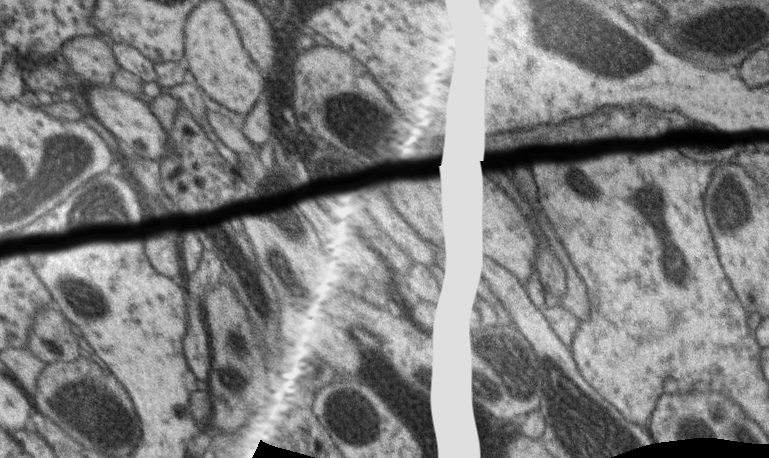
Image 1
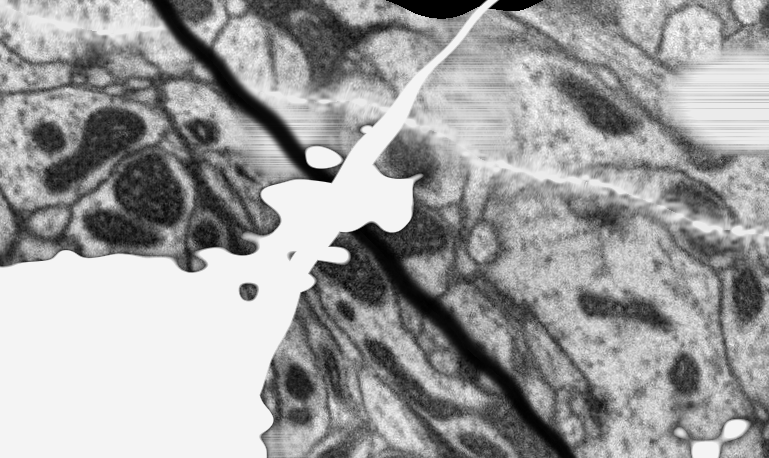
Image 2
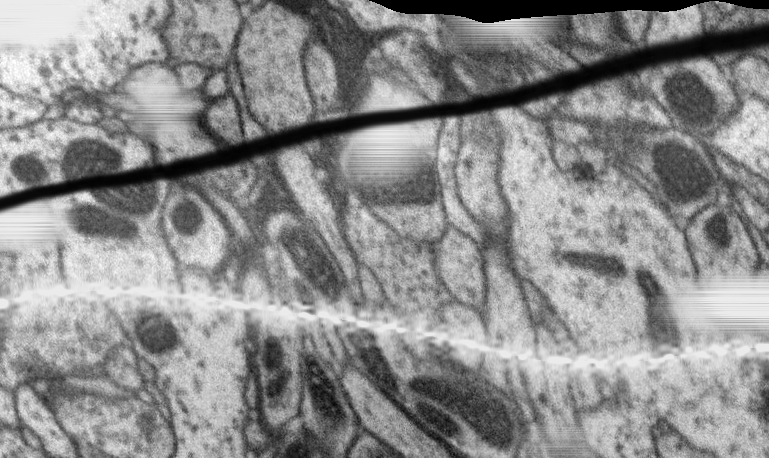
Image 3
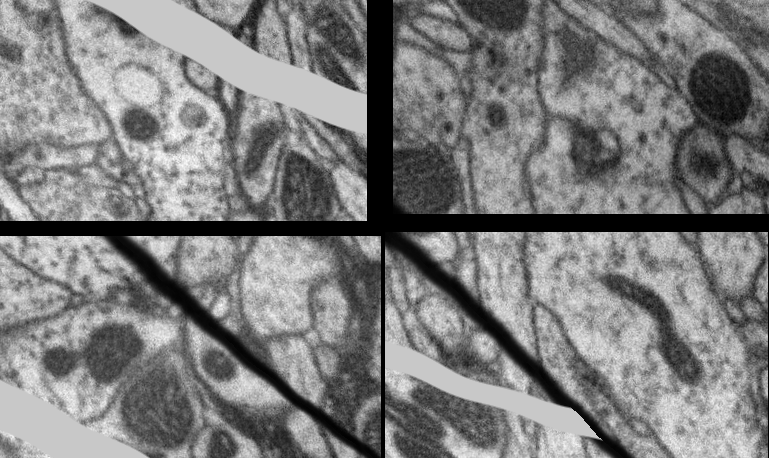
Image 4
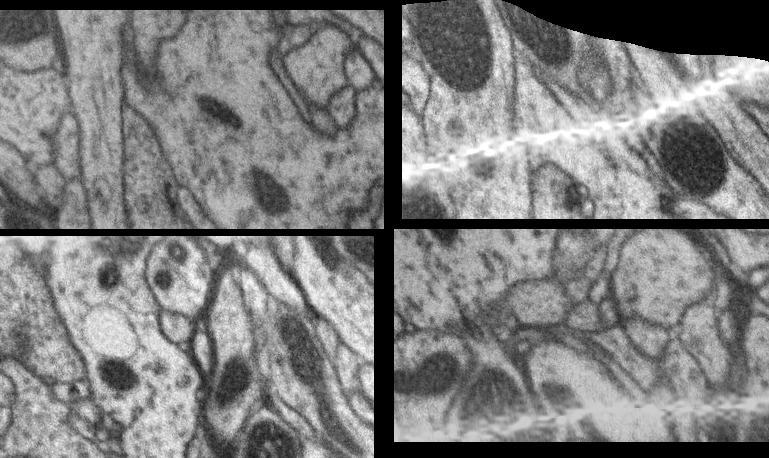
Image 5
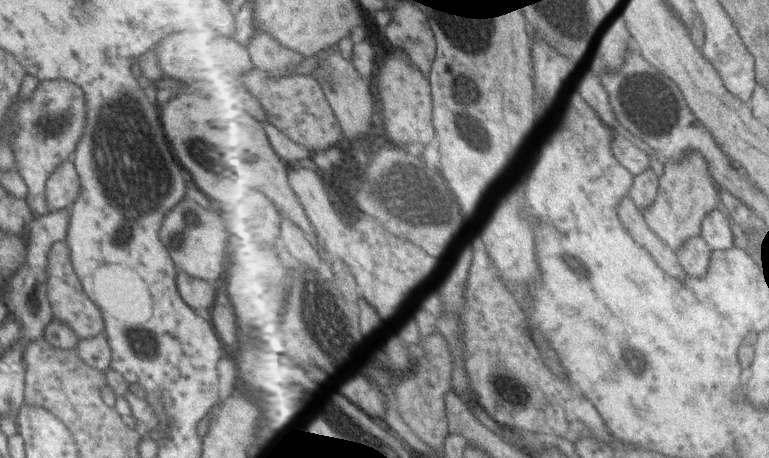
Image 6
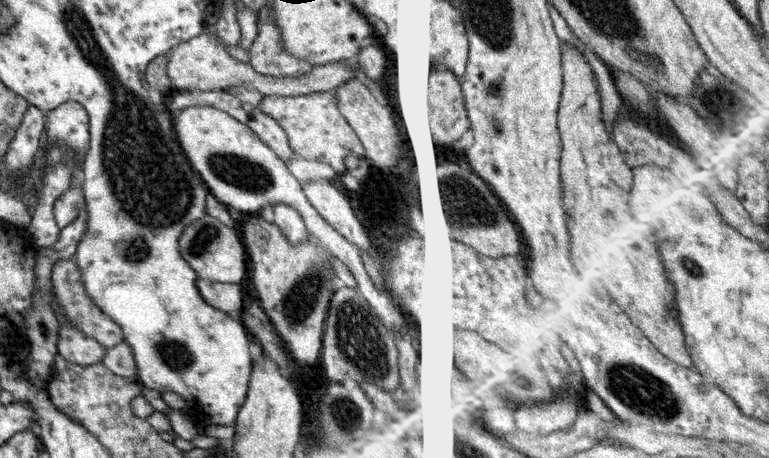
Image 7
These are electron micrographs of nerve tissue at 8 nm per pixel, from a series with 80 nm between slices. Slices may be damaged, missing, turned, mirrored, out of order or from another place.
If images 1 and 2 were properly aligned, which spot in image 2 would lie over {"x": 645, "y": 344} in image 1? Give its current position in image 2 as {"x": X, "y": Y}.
{"x": 643, "y": 442}

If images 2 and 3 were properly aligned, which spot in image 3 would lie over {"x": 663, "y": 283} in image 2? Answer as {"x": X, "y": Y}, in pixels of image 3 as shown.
{"x": 636, "y": 236}

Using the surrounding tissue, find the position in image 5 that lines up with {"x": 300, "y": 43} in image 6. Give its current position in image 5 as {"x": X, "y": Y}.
{"x": 669, "y": 308}

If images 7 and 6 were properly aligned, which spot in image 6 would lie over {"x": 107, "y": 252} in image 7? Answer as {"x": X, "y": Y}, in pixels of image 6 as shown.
{"x": 100, "y": 233}

